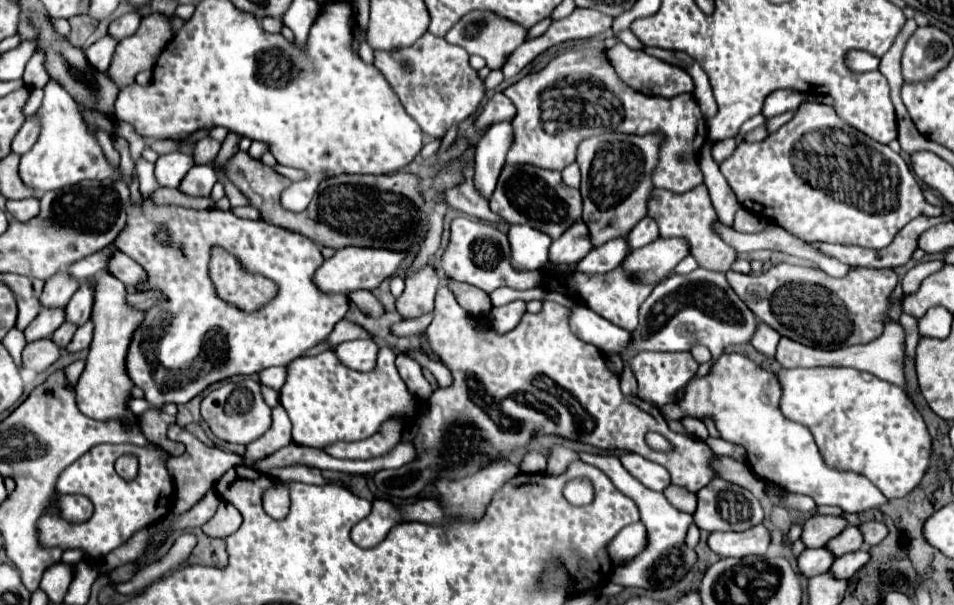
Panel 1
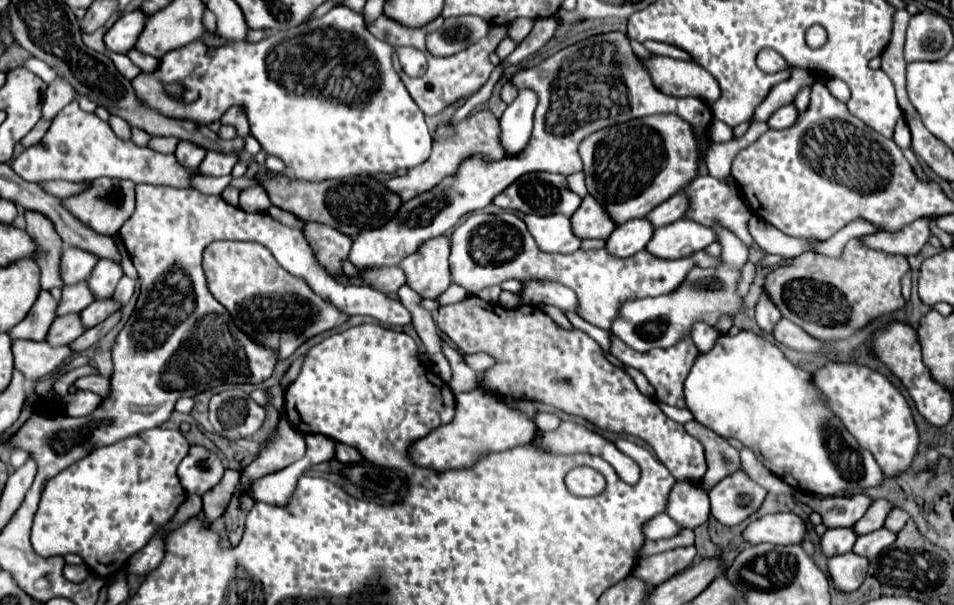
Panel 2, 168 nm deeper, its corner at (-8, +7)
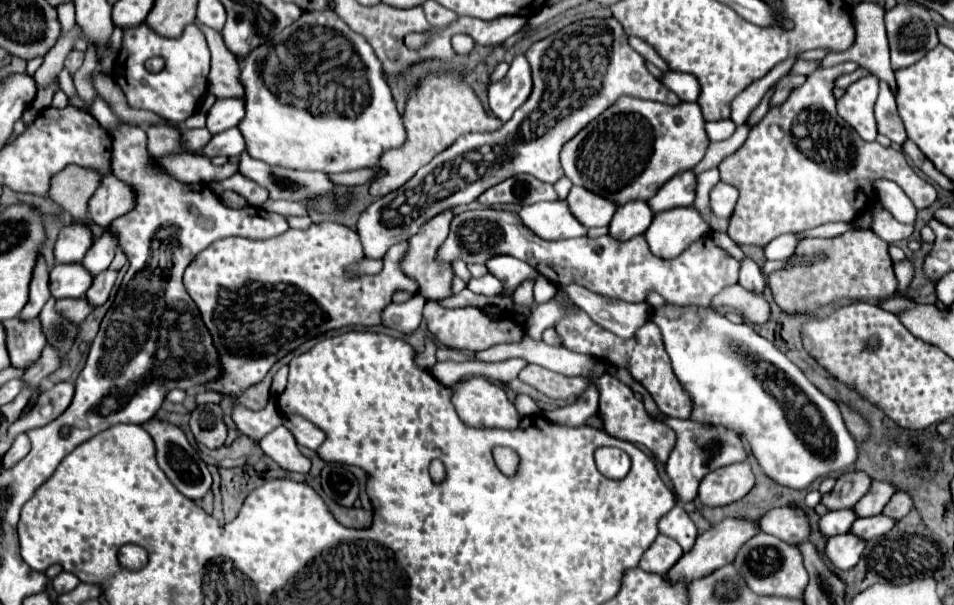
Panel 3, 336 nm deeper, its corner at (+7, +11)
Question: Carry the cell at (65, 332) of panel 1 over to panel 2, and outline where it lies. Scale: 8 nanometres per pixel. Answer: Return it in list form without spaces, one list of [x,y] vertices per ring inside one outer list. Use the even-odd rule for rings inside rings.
[[[105,298],[105,300],[95,300],[91,306],[87,306],[81,312],[81,320],[87,328],[93,328],[97,324],[101,324],[105,318],[109,318],[113,312],[121,310],[121,304],[113,298]]]

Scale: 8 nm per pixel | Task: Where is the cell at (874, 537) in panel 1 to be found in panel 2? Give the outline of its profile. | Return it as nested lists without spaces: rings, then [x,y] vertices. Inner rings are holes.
[[[893,508],[893,512],[885,520],[885,528],[891,528],[893,532],[899,532],[907,524],[907,520],[909,520],[909,514],[905,510]]]

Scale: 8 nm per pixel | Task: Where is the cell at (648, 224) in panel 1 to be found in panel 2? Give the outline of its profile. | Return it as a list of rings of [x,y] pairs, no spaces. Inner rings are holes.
[[[677,192],[669,200],[665,200],[663,204],[659,204],[655,210],[651,210],[649,216],[647,216],[647,220],[651,220],[655,228],[671,224],[671,222],[681,220],[685,216],[685,212],[689,210],[687,204],[689,204],[687,194],[685,192]]]

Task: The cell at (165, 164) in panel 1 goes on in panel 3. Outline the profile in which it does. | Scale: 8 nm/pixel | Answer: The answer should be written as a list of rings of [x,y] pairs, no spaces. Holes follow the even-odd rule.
[[[182,128],[182,148],[184,148],[184,150],[200,152],[200,150],[208,144],[210,138],[212,138],[212,134],[210,134],[206,128],[200,128],[200,130]]]

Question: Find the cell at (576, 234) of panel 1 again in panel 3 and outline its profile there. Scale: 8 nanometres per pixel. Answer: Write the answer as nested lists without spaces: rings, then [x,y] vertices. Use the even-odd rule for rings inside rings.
[[[572,186],[566,202],[570,206],[570,212],[576,216],[576,220],[580,220],[580,224],[584,224],[586,228],[608,226],[616,212],[616,204],[580,186]]]

